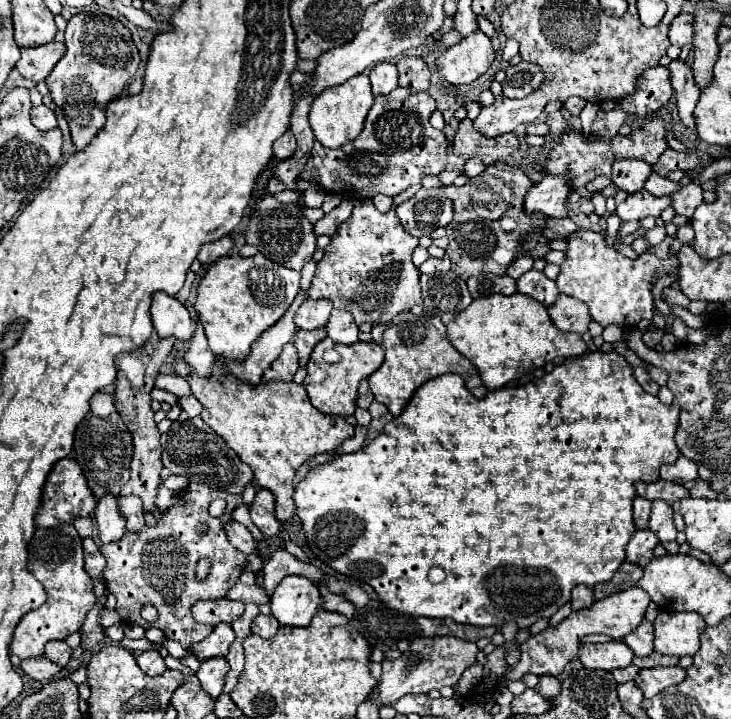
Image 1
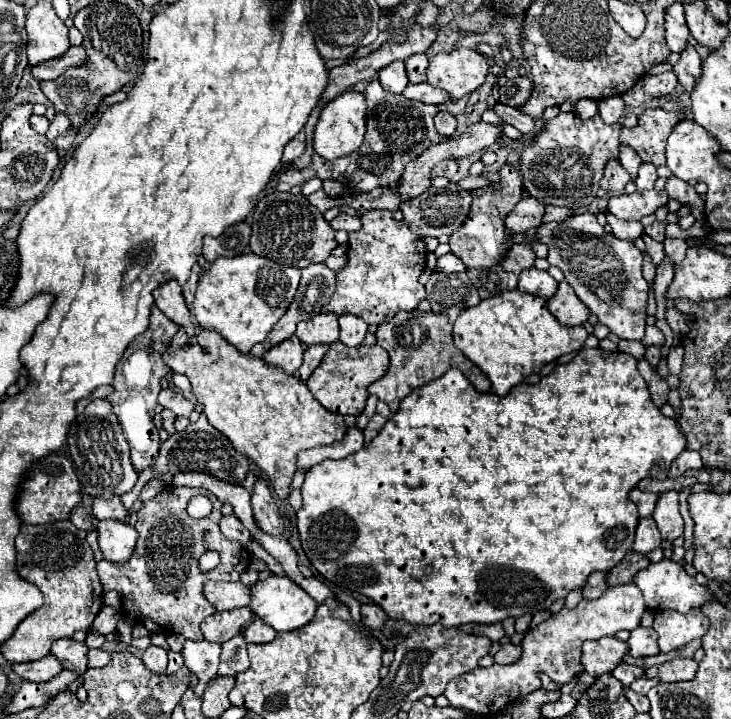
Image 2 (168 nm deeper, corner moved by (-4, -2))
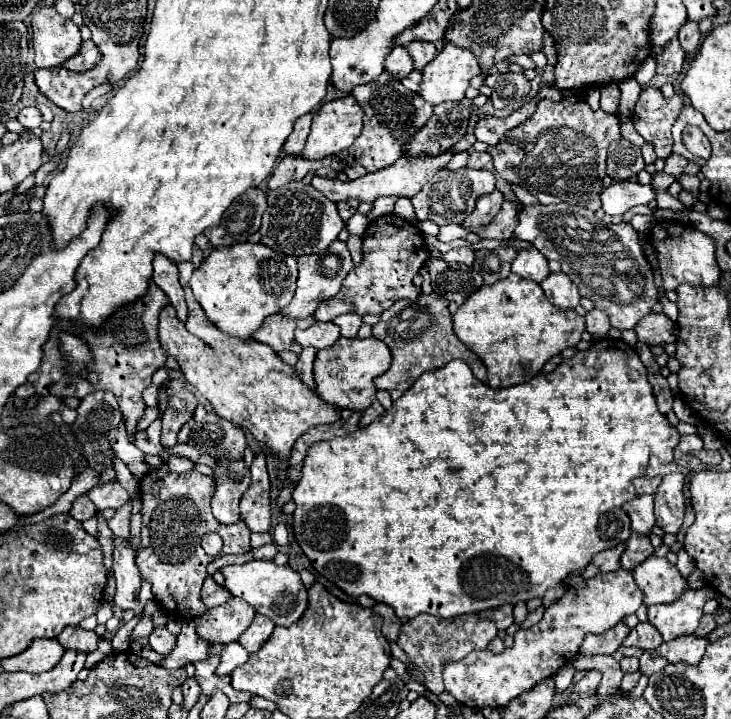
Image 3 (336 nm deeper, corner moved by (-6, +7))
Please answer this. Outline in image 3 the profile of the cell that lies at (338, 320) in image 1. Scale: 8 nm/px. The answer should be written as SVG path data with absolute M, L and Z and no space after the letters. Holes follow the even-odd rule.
M344 313L344 315L338 315L334 319L334 323L340 325L344 337L356 337L358 329L362 327L362 317L356 313Z

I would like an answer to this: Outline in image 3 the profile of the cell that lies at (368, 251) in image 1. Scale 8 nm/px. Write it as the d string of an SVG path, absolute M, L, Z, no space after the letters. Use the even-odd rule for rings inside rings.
M382 215L374 219L362 235L362 261L356 265L344 279L342 289L332 299L318 305L314 317L318 321L332 321L336 315L346 311L354 311L358 315L366 313L382 313L398 299L418 299L420 287L414 285L414 275L424 267L430 257L424 235L416 229L414 223L396 217Z

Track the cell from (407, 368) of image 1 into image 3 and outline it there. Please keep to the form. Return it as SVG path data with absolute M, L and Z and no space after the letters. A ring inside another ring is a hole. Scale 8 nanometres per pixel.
M420 295L416 303L412 303L410 299L400 299L396 301L388 311L382 313L380 323L376 323L372 327L372 335L380 341L384 341L390 351L392 351L392 365L390 369L374 379L376 389L386 389L392 399L396 401L398 397L402 397L412 385L414 381L426 373L426 371L434 371L438 367L444 367L448 361L452 359L462 359L468 363L468 367L472 369L472 373L480 379L480 381L488 381L486 375L486 367L480 361L480 357L476 357L452 331L452 315L448 311L448 301L438 295Z

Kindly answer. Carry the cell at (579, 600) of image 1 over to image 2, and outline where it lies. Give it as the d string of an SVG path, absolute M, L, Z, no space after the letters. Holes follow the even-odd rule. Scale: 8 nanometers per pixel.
M592 572L584 584L584 598L586 600L596 600L604 594L608 588L606 584L606 572Z

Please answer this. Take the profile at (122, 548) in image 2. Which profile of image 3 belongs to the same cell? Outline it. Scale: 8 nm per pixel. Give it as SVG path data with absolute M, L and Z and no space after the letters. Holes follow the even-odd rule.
M114 537L114 577L116 577L116 595L114 605L120 609L132 609L136 615L142 615L138 601L140 591L140 573L134 563L136 551L132 549L130 539Z

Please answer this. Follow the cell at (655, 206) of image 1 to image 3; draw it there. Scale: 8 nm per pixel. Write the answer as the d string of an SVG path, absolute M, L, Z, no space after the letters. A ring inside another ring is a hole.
M636 181L612 183L600 195L602 209L606 215L624 215L628 209L636 205L648 205L656 199L656 191L652 185L640 185Z

